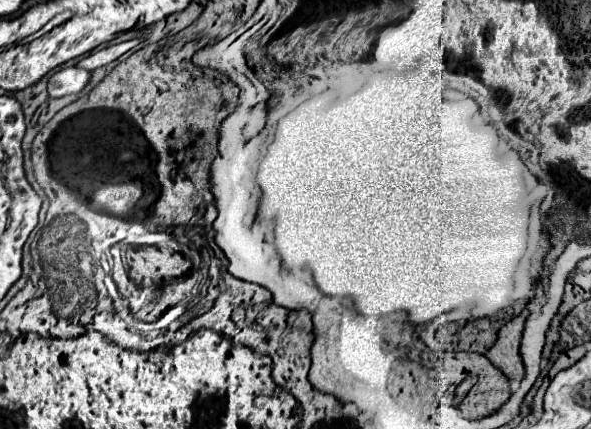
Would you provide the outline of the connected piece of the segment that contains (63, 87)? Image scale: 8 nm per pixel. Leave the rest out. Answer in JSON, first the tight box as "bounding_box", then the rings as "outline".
{"bounding_box":[49,67,91,97],"outline":[[[81,67],[61,69],[59,73],[51,75],[51,79],[49,79],[49,95],[65,97],[71,93],[79,93],[89,83],[89,79],[91,79],[91,71],[85,71]]]}

